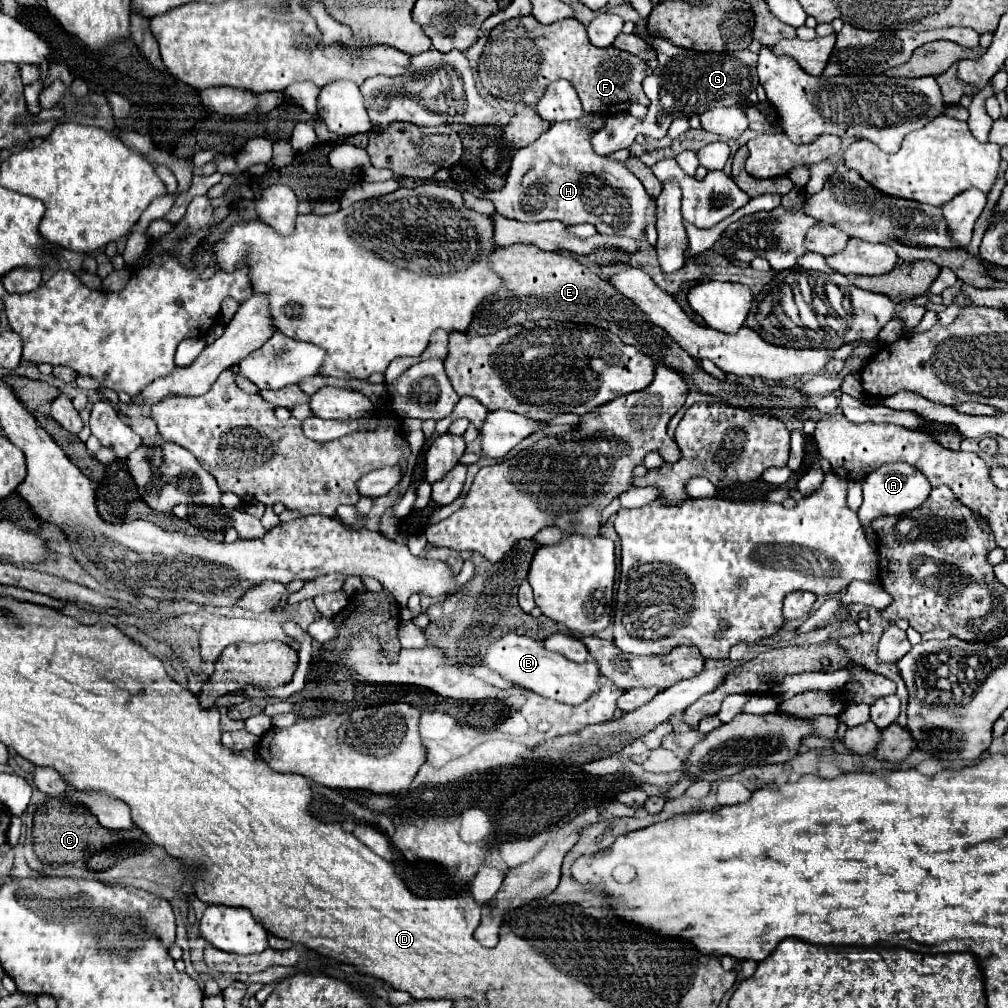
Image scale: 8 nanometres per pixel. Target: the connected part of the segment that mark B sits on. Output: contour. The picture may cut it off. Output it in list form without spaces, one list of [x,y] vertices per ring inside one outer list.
[[[507,633],[487,645],[487,651],[481,657],[481,661],[485,667],[489,667],[489,671],[499,673],[503,679],[513,681],[515,685],[531,689],[559,703],[579,705],[585,699],[589,699],[591,693],[599,691],[599,669],[591,659],[587,659],[583,665],[571,663],[563,655],[547,651],[541,641],[535,641],[531,637]]]

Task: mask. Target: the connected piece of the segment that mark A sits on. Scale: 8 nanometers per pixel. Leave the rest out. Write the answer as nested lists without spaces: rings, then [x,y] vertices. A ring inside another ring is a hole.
[[[887,463],[867,475],[863,481],[863,505],[859,507],[859,521],[863,527],[869,527],[869,521],[885,515],[903,515],[919,507],[927,495],[931,493],[931,485],[921,471],[907,463]]]

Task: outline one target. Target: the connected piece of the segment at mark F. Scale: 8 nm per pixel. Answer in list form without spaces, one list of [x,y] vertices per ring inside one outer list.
[[[515,17],[497,25],[483,49],[479,77],[485,89],[499,99],[537,105],[549,83],[567,79],[579,93],[583,111],[595,111],[605,117],[627,113],[633,103],[649,105],[641,81],[651,73],[645,61],[615,47],[597,49],[591,45],[585,27],[577,19],[563,19],[543,25],[537,19]]]

